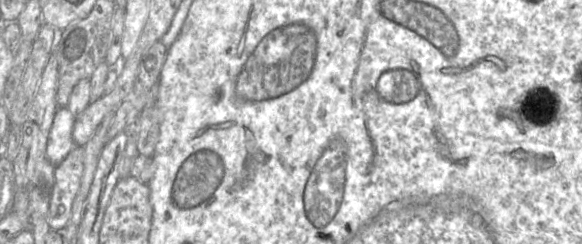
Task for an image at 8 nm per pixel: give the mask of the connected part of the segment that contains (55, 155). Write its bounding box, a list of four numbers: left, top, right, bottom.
[46,107,77,167]

